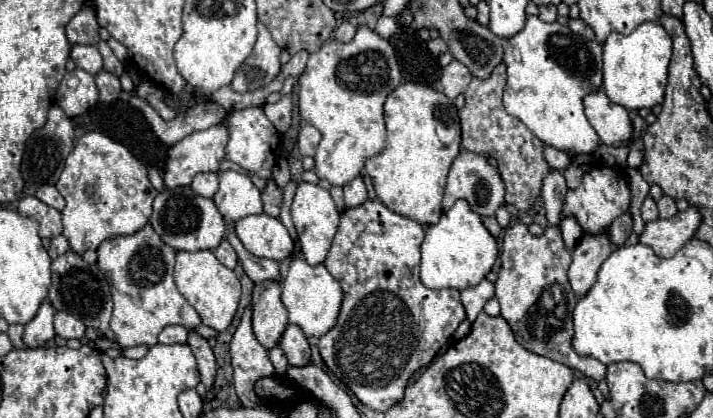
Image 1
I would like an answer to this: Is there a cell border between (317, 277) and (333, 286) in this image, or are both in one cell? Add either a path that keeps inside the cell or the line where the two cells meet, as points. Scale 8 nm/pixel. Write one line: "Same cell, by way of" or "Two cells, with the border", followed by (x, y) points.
Same cell, by way of (324, 284)

